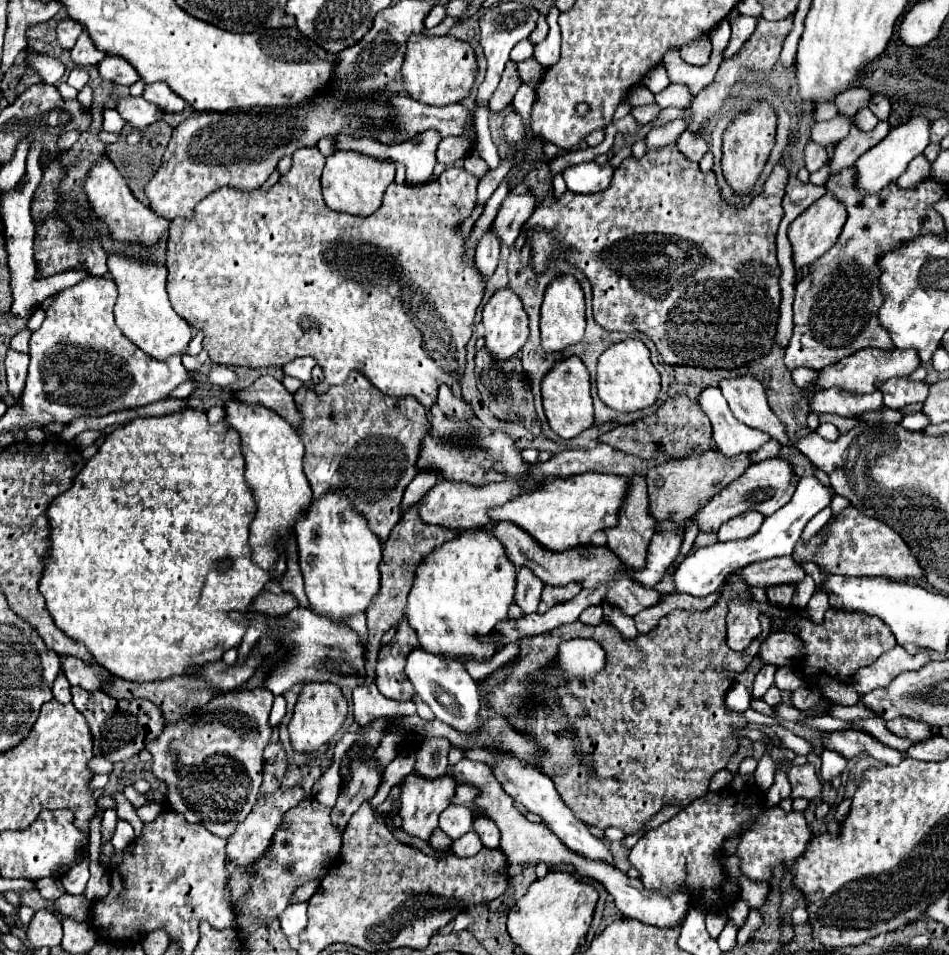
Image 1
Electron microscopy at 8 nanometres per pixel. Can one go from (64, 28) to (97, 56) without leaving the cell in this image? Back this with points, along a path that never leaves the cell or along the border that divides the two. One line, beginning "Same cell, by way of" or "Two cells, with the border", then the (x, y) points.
Two cells, with the border (70, 50), (74, 48), (74, 45), (76, 44), (76, 41), (78, 40), (78, 37), (82, 34), (83, 30)

